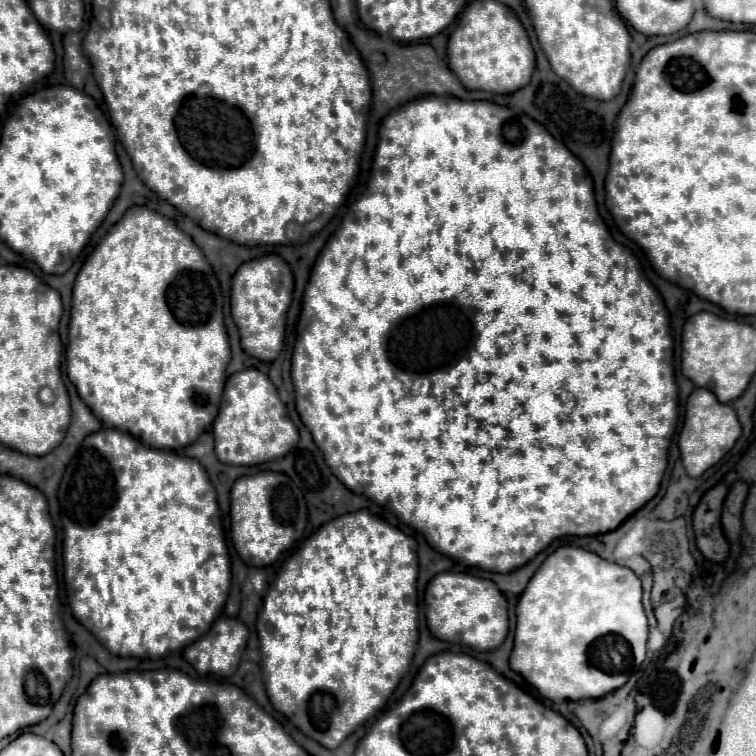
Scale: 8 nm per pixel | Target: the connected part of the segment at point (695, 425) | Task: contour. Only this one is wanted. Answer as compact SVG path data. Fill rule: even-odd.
M696 388L686 402L686 418L682 432L678 436L678 448L682 454L684 468L688 476L700 476L704 470L714 466L738 440L742 428L736 418L736 412L732 406L718 402L718 398L706 390L706 388Z

